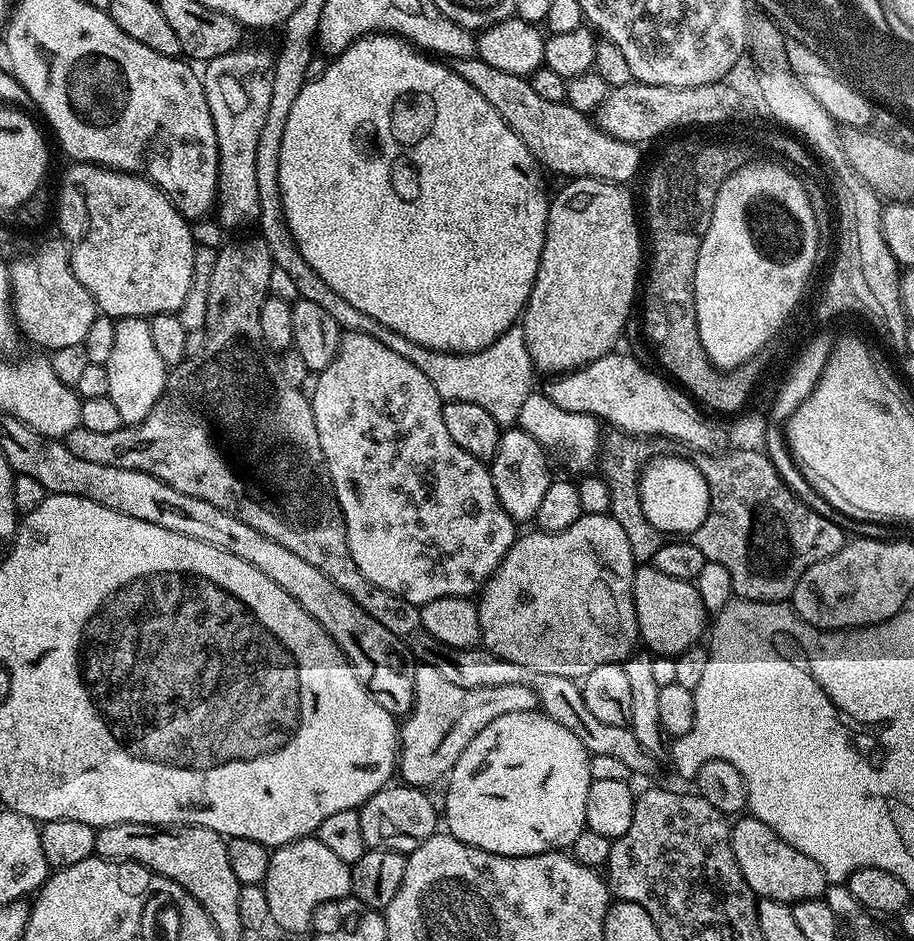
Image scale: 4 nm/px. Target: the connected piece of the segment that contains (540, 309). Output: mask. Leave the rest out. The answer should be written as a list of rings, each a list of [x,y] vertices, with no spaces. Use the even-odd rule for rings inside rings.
[[[590,177],[569,179],[568,184],[557,196],[553,195],[548,202],[548,217],[546,218],[546,238],[542,242],[542,258],[538,266],[538,274],[534,286],[530,290],[528,304],[522,313],[522,327],[526,346],[530,350],[530,358],[537,369],[547,374],[572,372],[575,368],[585,368],[590,362],[607,356],[617,347],[620,335],[624,332],[624,323],[632,312],[632,303],[638,300],[638,285],[642,280],[642,260],[640,264],[640,240],[642,244],[642,224],[638,219],[638,204],[632,201],[629,190],[622,184],[611,184],[608,180],[595,180]]]

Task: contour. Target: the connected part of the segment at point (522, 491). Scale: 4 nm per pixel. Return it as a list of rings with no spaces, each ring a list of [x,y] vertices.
[[[519,426],[509,427],[501,431],[498,450],[490,461],[490,471],[494,482],[494,494],[498,494],[498,502],[510,518],[517,522],[535,521],[538,505],[541,504],[554,472],[548,469],[549,453],[530,434],[526,434]]]

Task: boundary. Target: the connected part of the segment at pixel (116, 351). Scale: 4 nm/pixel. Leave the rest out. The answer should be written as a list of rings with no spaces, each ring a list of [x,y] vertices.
[[[147,319],[116,320],[114,347],[110,349],[110,358],[104,369],[110,377],[108,397],[114,402],[124,425],[141,424],[164,397],[164,388],[170,375],[168,365],[162,362],[162,357],[154,347]]]

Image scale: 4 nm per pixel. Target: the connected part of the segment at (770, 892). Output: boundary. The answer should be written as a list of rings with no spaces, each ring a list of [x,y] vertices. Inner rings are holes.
[[[748,814],[731,825],[732,849],[738,862],[738,870],[742,870],[742,878],[762,900],[777,900],[783,904],[797,904],[803,900],[819,900],[827,893],[830,885],[826,874],[822,874],[822,866],[814,862],[814,858],[806,858],[802,850],[794,850],[790,842],[786,842],[766,822],[757,820]]]

